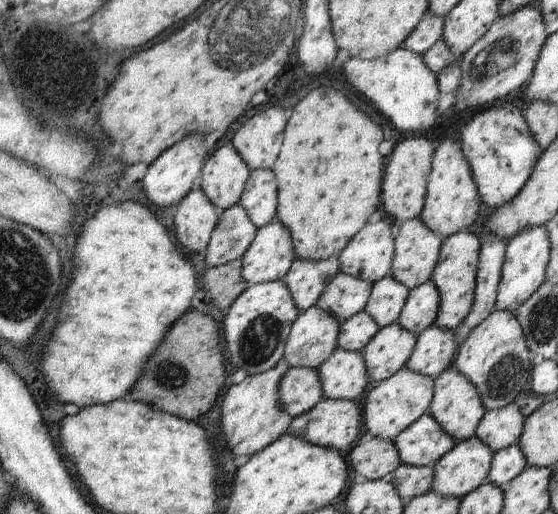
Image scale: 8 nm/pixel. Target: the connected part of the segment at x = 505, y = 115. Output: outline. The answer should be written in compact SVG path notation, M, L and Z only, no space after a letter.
M503 101L475 114L461 130L459 144L480 192L480 201L489 207L511 202L523 190L542 154L541 146L525 122L524 111L512 102Z

